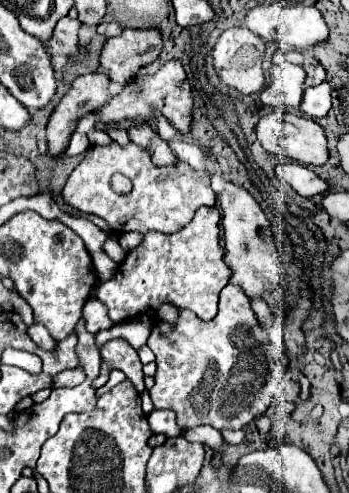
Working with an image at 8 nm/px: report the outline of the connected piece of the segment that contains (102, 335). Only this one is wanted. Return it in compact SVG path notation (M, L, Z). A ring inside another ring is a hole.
M147 316L143 318L137 318L133 322L127 322L127 324L119 324L119 326L113 326L109 332L99 332L99 336L95 336L95 344L101 346L105 340L109 338L123 338L127 340L135 350L139 350L141 346L147 344L147 338L149 338L149 328L151 328L151 320Z

